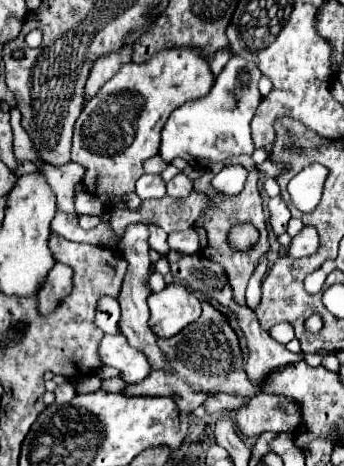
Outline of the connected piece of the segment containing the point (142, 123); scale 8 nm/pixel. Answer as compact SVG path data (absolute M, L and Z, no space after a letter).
M189 45L183 47L169 47L157 51L149 61L137 65L123 65L123 69L107 81L99 93L85 105L83 113L79 115L75 123L75 135L73 135L73 149L71 149L71 161L87 167L87 173L83 177L83 183L91 195L103 201L103 205L109 205L107 193L123 195L129 191L135 191L135 181L143 175L143 161L157 155L159 149L159 131L169 119L169 115L181 107L183 103L191 99L199 99L211 91L215 83L215 75L209 67L209 61L203 57L199 49L191 49Z

